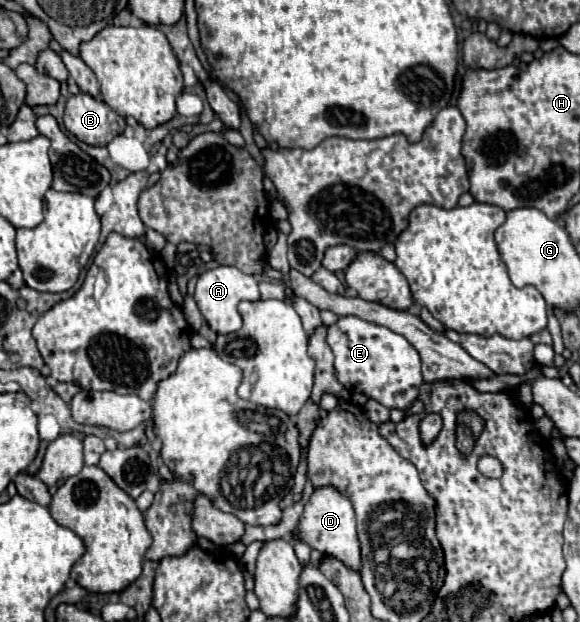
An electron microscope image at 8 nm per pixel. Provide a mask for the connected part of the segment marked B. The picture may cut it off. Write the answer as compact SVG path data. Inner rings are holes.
M84 92L68 96L64 110L64 126L80 142L90 146L106 146L126 128L122 116L114 114L100 98Z

